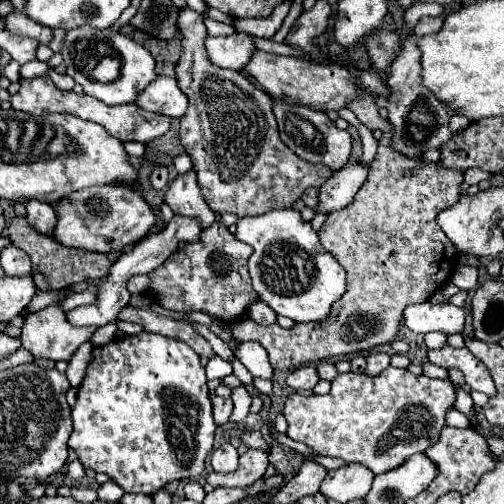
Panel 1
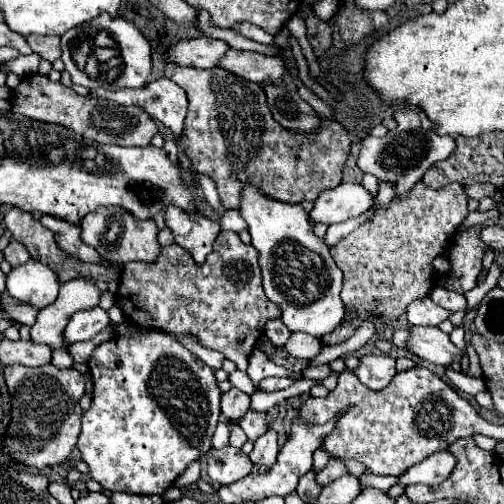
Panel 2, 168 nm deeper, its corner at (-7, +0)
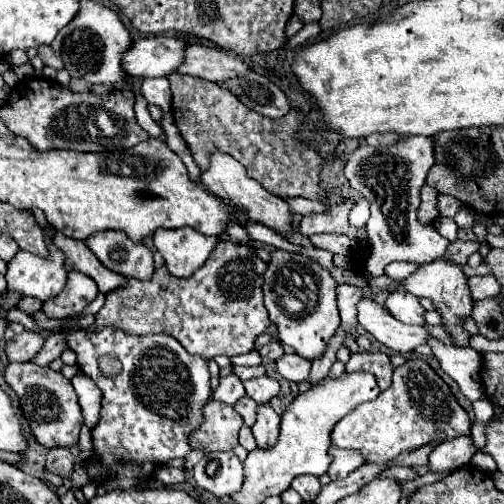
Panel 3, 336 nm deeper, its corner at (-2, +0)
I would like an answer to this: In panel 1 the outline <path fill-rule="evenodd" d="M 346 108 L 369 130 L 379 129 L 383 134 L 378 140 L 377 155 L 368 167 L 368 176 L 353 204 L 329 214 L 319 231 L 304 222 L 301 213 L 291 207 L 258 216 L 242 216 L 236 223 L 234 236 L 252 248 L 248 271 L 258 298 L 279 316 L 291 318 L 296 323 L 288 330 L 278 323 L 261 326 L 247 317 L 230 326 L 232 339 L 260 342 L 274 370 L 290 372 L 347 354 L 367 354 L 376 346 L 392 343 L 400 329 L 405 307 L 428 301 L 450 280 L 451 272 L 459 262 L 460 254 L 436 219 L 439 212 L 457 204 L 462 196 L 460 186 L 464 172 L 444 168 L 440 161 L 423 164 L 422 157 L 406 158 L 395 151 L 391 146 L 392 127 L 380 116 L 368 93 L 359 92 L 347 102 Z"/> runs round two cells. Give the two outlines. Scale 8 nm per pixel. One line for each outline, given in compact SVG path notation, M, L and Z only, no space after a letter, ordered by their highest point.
M359 92L347 102L346 108L369 130L379 129L383 135L378 140L377 155L368 167L368 176L357 191L353 204L329 214L318 231L321 246L346 270L345 293L332 304L330 314L323 322L296 323L288 330L278 323L261 326L247 317L230 326L232 339L260 342L274 370L290 372L305 365L338 359L347 354L367 354L376 346L392 343L400 329L405 307L428 301L436 290L440 290L445 282L450 280L451 272L459 262L460 254L445 231L437 225L436 219L439 212L457 204L462 196L460 186L464 181L464 172L444 168L440 161L423 164L422 157L406 158L395 151L391 146L392 127L388 120L380 116L373 98L368 93Z
M291 207L258 216L242 216L236 225L234 236L252 248L248 271L258 298L271 306L276 314L291 318L297 324L323 322L329 316L332 304L345 293L346 270L321 246L318 231L310 223L304 222L301 213Z

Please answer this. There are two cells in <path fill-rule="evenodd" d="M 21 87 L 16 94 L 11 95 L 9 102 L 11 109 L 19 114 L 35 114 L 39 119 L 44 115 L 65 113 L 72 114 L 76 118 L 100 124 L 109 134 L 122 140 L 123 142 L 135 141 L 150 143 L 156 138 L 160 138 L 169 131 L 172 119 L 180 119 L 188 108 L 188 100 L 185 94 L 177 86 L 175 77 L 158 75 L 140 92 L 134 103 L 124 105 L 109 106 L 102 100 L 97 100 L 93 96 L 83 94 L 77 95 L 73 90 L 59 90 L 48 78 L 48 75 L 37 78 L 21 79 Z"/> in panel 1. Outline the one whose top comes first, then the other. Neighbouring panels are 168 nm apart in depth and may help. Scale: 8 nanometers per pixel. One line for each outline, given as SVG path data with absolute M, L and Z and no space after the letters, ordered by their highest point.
M48 75L38 76L37 78L21 79L19 81L21 87L16 94L11 95L9 102L11 109L16 110L19 114L27 112L27 114L35 114L39 119L44 115L65 113L72 114L76 118L85 121L100 124L109 134L122 140L123 142L135 141L141 143L150 143L156 138L160 138L169 131L172 119L164 114L156 114L146 110L141 110L140 106L134 103L126 103L124 105L109 106L102 100L97 100L93 96L83 94L77 95L73 90L59 90L55 84L48 78Z
M158 75L157 78L154 78L154 80L140 92L134 104L140 106L141 110L156 114L164 114L169 117L169 119L180 119L188 108L187 97L185 97L185 94L183 94L181 89L179 89L179 86L177 86L176 78L160 75Z

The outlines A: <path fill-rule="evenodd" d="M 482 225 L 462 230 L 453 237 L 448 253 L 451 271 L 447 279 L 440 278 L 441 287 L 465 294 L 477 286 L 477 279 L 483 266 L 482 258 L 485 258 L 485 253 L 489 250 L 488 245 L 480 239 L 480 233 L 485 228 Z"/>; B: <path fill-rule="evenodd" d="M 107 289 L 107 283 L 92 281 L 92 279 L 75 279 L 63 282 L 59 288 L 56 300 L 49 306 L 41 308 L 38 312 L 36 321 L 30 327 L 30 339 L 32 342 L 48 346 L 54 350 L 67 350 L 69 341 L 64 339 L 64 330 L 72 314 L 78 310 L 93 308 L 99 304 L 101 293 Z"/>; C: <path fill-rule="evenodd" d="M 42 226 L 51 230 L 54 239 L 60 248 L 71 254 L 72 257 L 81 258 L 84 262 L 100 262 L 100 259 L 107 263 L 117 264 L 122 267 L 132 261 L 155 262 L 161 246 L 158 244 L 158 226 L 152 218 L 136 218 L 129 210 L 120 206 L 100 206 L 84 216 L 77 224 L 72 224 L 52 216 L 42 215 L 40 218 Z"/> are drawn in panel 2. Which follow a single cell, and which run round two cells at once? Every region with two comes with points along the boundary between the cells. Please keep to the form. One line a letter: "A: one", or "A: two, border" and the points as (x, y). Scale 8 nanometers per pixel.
A: one
B: one
C: two, border (79, 225), (79, 237), (101, 258)

